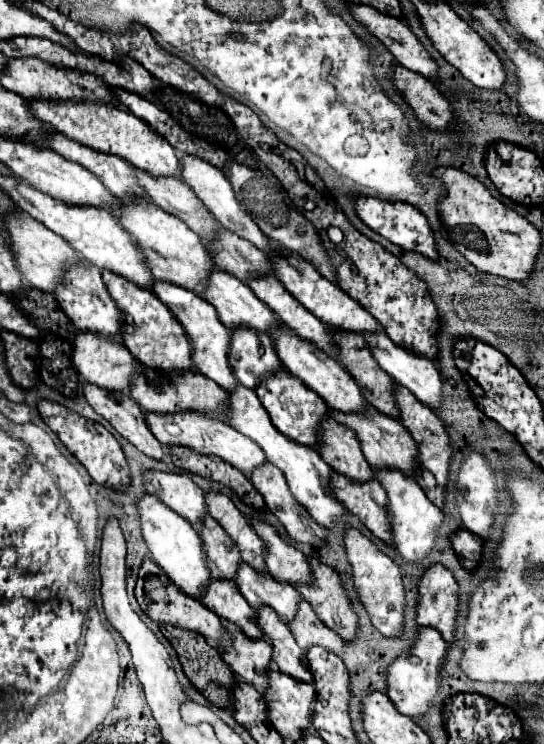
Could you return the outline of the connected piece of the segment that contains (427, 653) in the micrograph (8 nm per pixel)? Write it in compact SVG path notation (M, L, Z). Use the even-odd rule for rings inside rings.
M421 628L417 636L417 644L413 646L413 652L407 656L401 656L397 664L389 668L389 698L399 708L401 714L409 718L425 716L431 708L431 702L439 694L439 684L443 680L443 664L447 658L447 642L441 638L441 634L433 628Z

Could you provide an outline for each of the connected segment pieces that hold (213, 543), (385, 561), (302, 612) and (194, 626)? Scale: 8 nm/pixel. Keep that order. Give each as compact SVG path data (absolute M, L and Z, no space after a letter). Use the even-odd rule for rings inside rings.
M209 518L205 532L199 532L201 540L205 540L205 552L209 556L209 570L213 580L235 580L241 564L241 552L237 544L229 538L229 534Z
M355 528L347 530L345 548L347 548L347 558L353 566L357 592L359 592L361 602L365 604L365 608L371 616L373 626L383 636L401 638L403 636L403 616L405 616L405 588L403 588L399 566Z
M305 600L301 602L301 608L297 612L297 620L293 620L289 628L297 636L297 644L303 650L309 650L311 646L323 646L333 654L341 654L345 650L345 642L341 640L341 636L327 628Z
M145 560L145 564L141 566L139 582L137 582L137 586L135 586L135 596L137 596L137 600L139 600L141 610L143 610L151 620L155 620L155 622L159 622L159 624L171 624L171 626L175 626L175 628L183 628L183 630L201 634L201 636L205 636L209 642L213 642L215 646L221 646L223 650L231 644L231 636L229 636L229 632L225 632L227 628L223 626L223 620L221 620L215 612L211 612L209 608L205 608L201 602L197 602L197 600L185 596L185 594L165 576L165 572L161 572L161 568L159 568L157 564L153 564L151 560ZM151 574L157 576L157 578L167 586L169 604L153 604L153 602L147 598L147 594L145 594L145 590L143 590L143 582L145 582L145 578L151 576Z

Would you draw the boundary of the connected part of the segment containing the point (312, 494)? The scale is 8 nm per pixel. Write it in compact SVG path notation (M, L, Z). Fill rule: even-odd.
M237 386L237 392L231 392L229 398L233 400L233 420L227 420L237 432L249 436L253 442L257 442L261 446L261 450L265 452L267 460L271 464L275 464L287 478L287 484L293 492L293 496L307 508L307 512L311 514L311 518L321 524L323 528L335 528L335 524L347 516L347 508L333 496L333 488L329 484L333 468L321 458L319 452L313 452L313 448L305 448L285 436L281 436L281 432L277 432L277 428L273 428L267 410L263 408L263 404L259 402L255 390L249 390L245 386Z

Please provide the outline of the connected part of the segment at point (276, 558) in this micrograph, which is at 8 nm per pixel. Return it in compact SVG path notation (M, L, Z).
M251 520L251 526L255 528L255 532L261 536L261 540L267 546L265 564L273 580L287 582L291 586L311 584L313 572L309 562L305 560L305 554L295 550L291 544L283 542L273 526L261 520Z

